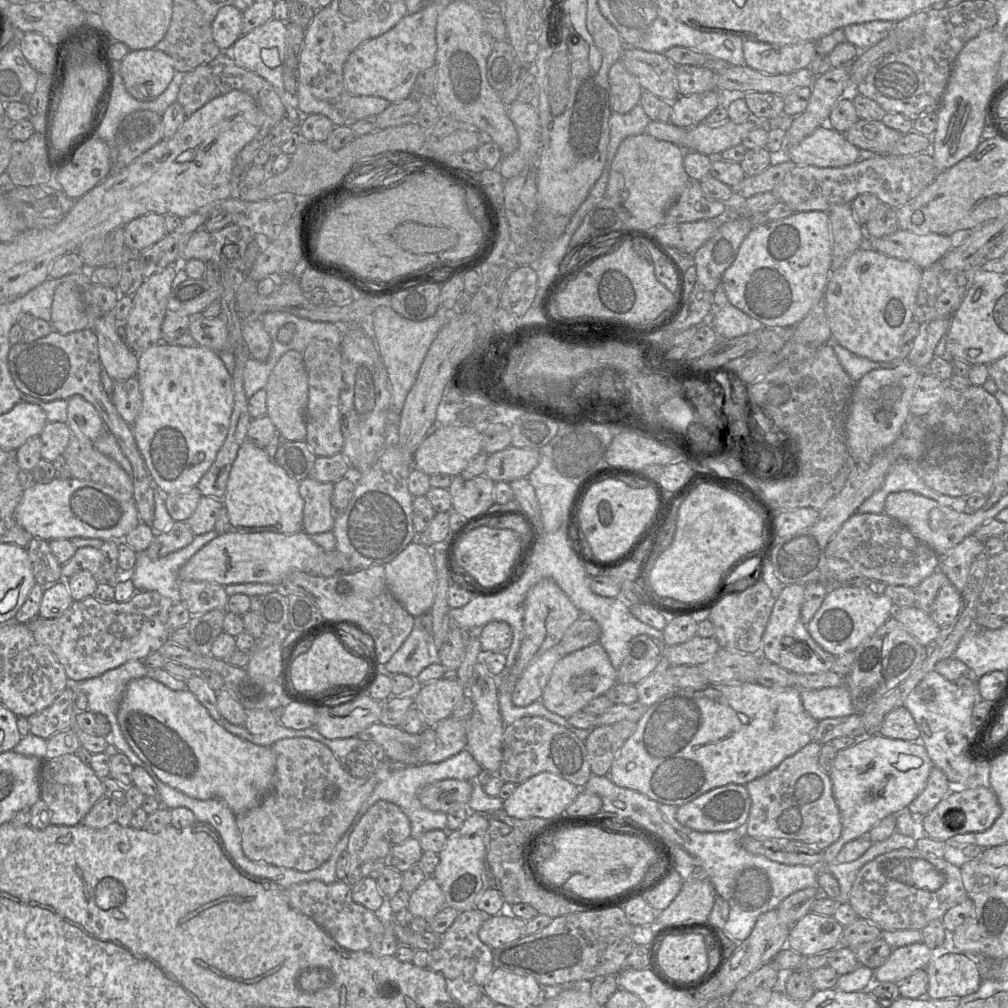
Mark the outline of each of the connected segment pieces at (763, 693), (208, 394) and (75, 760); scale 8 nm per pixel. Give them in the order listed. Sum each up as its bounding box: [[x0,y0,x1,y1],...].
[[608,682,818,806],[131,342,234,494],[40,753,103,826]]

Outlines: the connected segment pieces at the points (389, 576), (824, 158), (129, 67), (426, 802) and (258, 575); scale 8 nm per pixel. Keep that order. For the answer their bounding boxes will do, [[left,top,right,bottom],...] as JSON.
[[385,541,436,618],[786,126,862,167],[120,48,175,101],[418,779,472,813],[178,530,321,586]]

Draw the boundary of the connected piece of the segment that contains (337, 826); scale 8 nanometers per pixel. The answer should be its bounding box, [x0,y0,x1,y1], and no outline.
[236,738,417,871]

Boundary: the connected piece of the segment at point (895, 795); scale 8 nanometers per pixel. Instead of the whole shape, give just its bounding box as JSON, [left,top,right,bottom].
[822,734,933,866]

